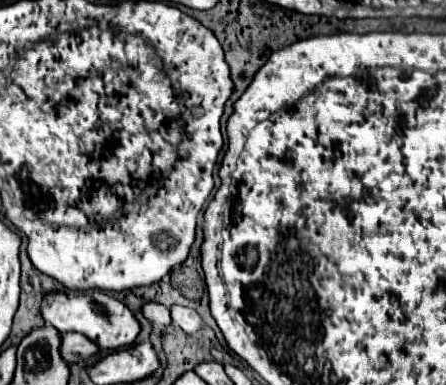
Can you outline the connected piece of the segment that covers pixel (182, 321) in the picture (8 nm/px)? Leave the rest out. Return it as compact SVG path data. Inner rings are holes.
M173 304L173 306L169 306L169 310L171 310L173 324L177 324L187 334L197 332L201 328L201 324L203 324L201 318L199 318L199 314L193 308L185 308L185 306Z

